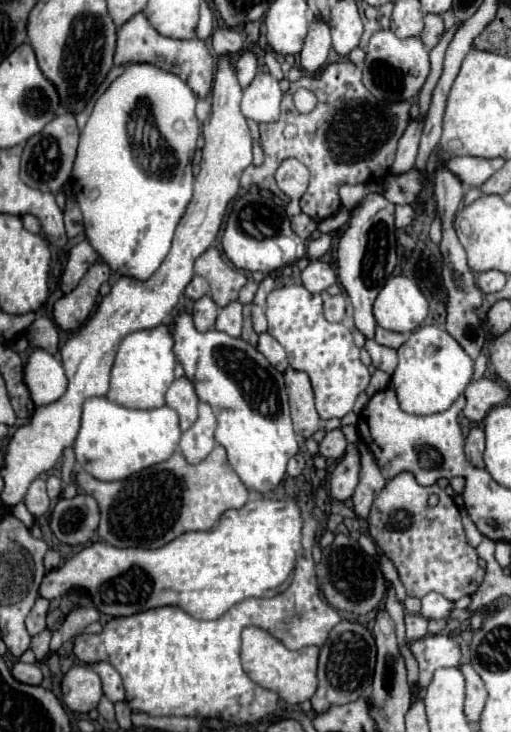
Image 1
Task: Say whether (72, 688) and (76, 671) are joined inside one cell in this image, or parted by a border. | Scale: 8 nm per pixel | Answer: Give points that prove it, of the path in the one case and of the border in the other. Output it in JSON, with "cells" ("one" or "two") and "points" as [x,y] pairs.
{"cells":"one","points":[[72,680]]}

